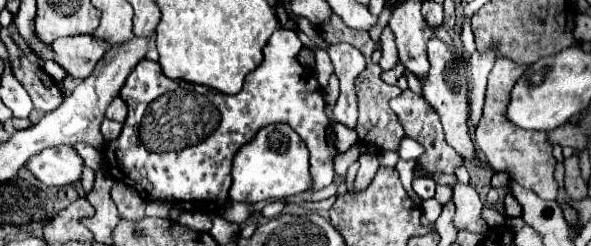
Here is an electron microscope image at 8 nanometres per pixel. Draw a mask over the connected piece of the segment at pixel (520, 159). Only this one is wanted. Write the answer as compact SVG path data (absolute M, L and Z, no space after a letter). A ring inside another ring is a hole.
M497 57L495 67L489 75L489 83L487 83L483 115L475 129L475 145L483 151L483 155L487 157L489 165L495 171L507 169L521 187L535 191L541 199L555 199L555 193L559 191L559 185L553 177L557 161L551 153L551 143L547 141L547 133L525 131L507 121L507 101L511 97L511 89L515 81L525 73L525 69L527 65L515 65L507 57Z

